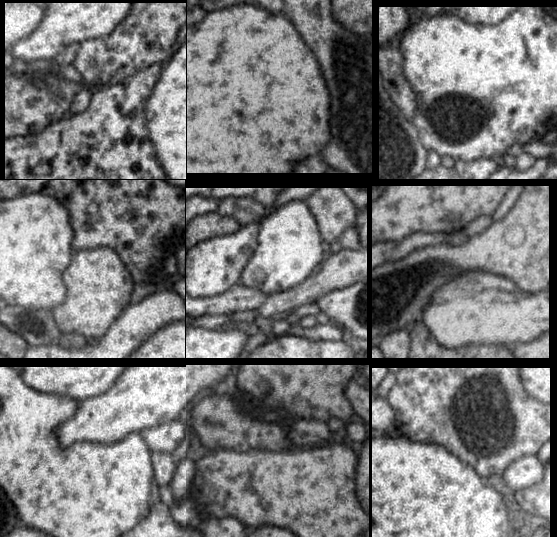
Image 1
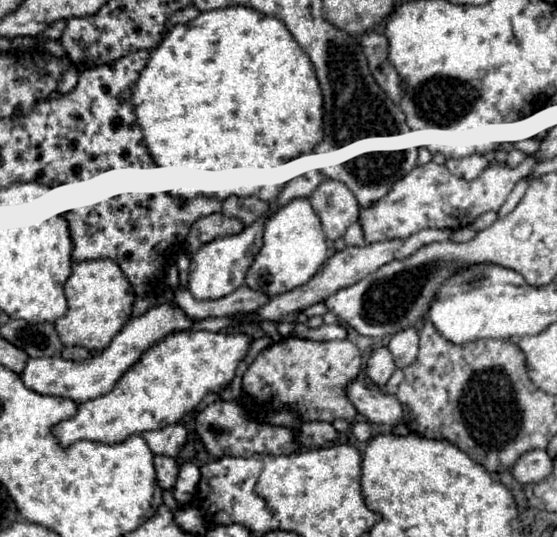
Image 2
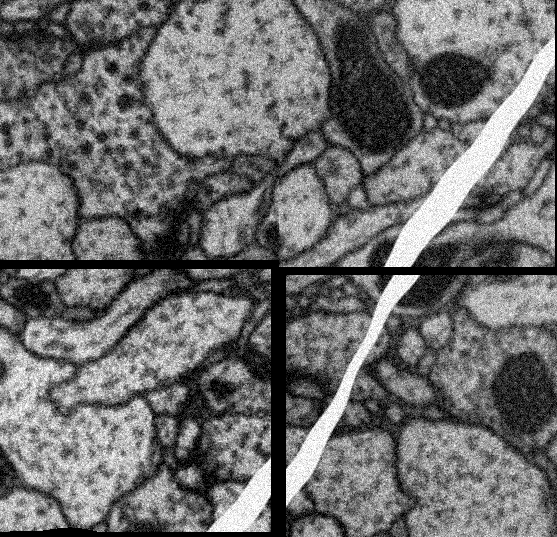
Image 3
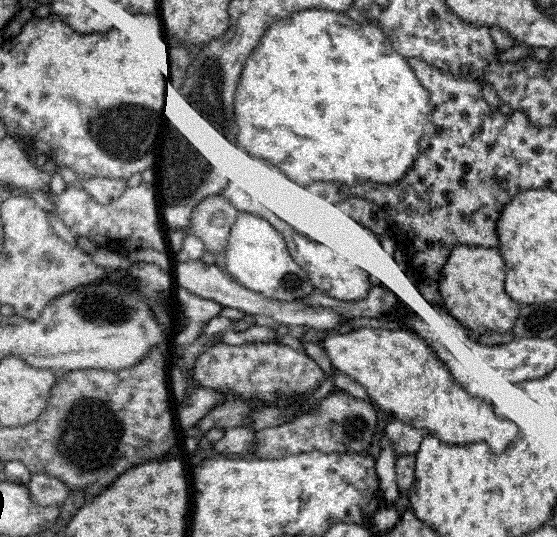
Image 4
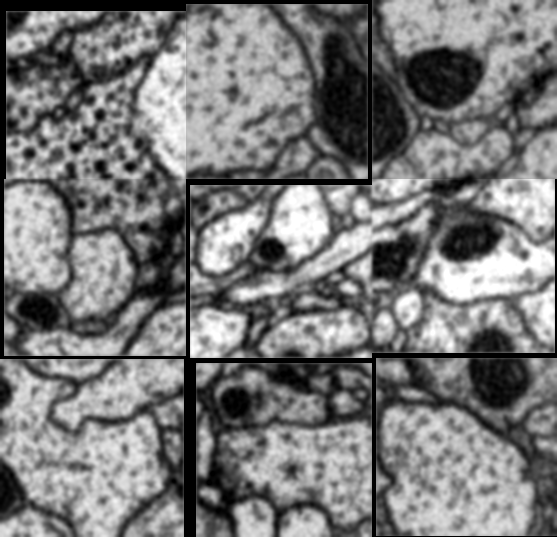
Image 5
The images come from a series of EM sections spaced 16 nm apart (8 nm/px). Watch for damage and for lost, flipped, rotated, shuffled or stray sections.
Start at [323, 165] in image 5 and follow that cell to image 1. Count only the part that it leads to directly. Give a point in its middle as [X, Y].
[334, 214]

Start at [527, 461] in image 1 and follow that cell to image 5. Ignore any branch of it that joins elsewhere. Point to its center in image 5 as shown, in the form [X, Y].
[544, 421]

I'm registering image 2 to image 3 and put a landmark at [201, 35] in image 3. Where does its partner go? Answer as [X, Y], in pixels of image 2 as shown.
[193, 63]

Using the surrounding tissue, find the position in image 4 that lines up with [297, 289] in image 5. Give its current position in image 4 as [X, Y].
[271, 321]

